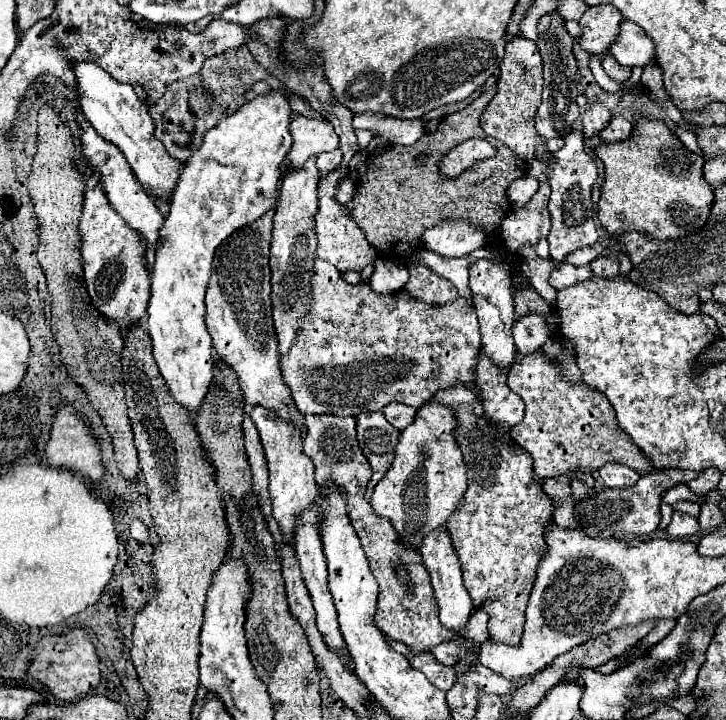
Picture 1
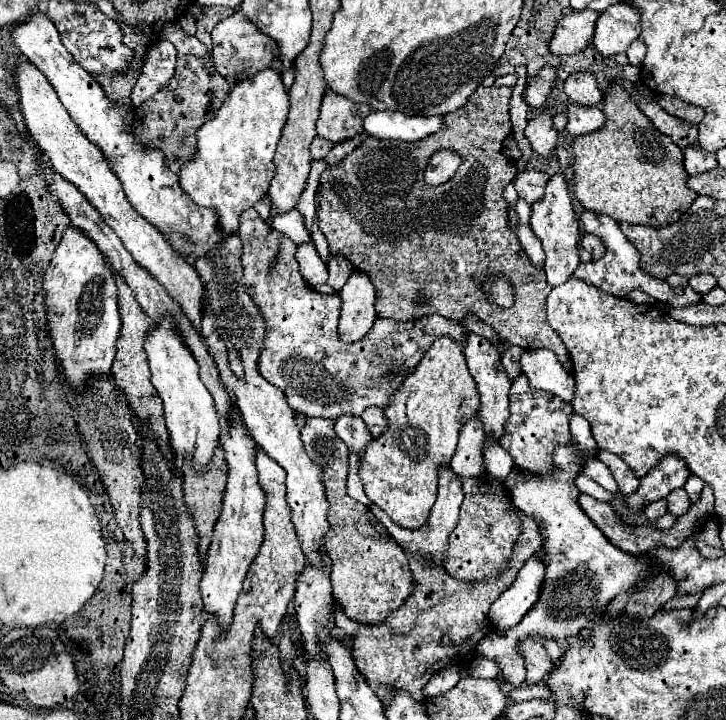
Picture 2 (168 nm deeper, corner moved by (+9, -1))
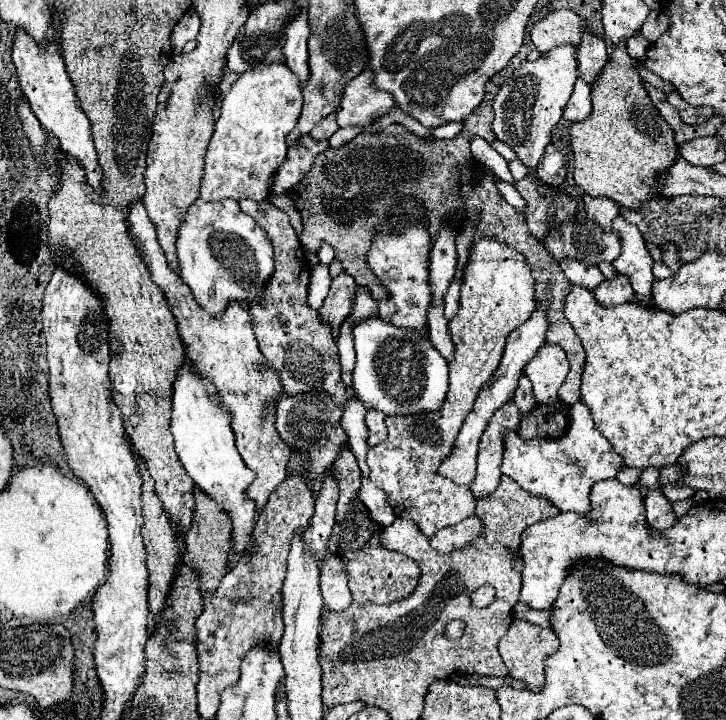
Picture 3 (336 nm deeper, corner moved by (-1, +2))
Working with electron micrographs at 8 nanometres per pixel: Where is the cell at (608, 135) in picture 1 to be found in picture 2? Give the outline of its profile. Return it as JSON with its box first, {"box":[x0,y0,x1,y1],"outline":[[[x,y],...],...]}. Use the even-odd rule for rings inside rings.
{"box":[567,103,605,137],"outline":[[[569,103],[567,115],[569,115],[567,131],[575,137],[595,133],[605,125],[605,113],[599,107],[577,107],[575,103]]]}

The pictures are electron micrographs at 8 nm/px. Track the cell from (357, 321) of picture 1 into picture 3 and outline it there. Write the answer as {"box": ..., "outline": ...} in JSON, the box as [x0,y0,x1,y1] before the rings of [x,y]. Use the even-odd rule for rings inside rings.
{"box":[239,200,355,408],"outline":[[[239,200],[239,206],[243,212],[253,216],[255,222],[261,228],[265,228],[265,232],[269,232],[275,248],[275,274],[271,276],[267,290],[263,290],[263,302],[249,306],[263,356],[279,372],[287,394],[325,390],[343,408],[345,400],[355,396],[351,396],[351,388],[343,390],[341,386],[337,342],[331,336],[331,328],[327,328],[327,324],[319,320],[317,312],[307,306],[307,286],[311,268],[305,260],[303,246],[299,244],[289,216],[283,210],[275,208],[269,200]]]}

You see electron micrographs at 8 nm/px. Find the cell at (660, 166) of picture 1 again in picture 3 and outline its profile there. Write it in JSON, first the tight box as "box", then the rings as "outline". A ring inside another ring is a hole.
{"box":[569,42,679,208],"outline":[[[619,42],[611,54],[609,62],[603,66],[601,74],[591,84],[591,104],[593,110],[589,118],[581,122],[573,122],[569,126],[569,142],[575,156],[575,170],[573,180],[591,196],[605,196],[621,206],[635,208],[635,204],[643,204],[647,196],[655,196],[655,180],[663,168],[669,168],[679,152],[675,144],[673,130],[669,124],[659,116],[659,110],[651,104],[647,90],[643,88],[643,80],[639,78],[633,58],[627,54],[625,42]]]}

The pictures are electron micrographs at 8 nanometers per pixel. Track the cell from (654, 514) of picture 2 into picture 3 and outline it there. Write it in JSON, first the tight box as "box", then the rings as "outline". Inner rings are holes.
{"box":[641,468,661,488],"outline":[[[647,468],[647,470],[641,474],[641,484],[645,484],[647,488],[659,488],[659,472],[661,472],[661,468]]]}

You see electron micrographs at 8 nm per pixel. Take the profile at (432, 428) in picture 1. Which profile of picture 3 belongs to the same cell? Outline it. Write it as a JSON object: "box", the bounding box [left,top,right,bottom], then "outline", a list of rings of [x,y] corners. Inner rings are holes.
{"box":[367,238,535,538],"outline":[[[481,238],[479,242],[475,242],[471,248],[469,262],[465,266],[459,312],[449,322],[449,334],[453,336],[453,342],[455,342],[455,358],[449,362],[449,392],[447,392],[447,400],[443,408],[435,412],[435,416],[389,416],[385,418],[385,426],[389,430],[387,440],[377,444],[375,448],[369,448],[367,452],[367,466],[371,470],[369,480],[389,494],[389,502],[393,502],[395,514],[415,520],[419,524],[419,530],[427,538],[431,538],[441,528],[459,524],[461,520],[471,516],[475,510],[477,500],[471,496],[469,488],[453,484],[451,480],[439,476],[437,468],[445,460],[445,456],[451,454],[453,442],[459,434],[459,428],[465,416],[471,412],[475,404],[475,396],[479,394],[479,388],[483,388],[483,384],[487,384],[487,380],[491,380],[491,376],[495,374],[501,362],[509,332],[519,328],[531,316],[533,310],[535,310],[535,280],[531,276],[527,258],[497,240]]]}

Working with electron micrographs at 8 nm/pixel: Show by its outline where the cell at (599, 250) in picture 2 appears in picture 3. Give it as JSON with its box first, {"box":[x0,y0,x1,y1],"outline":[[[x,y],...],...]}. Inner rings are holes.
{"box":[583,196,619,228],"outline":[[[583,196],[585,212],[587,218],[595,220],[597,224],[603,224],[603,228],[611,226],[611,220],[619,214],[619,204],[609,198],[593,198],[593,196]]]}

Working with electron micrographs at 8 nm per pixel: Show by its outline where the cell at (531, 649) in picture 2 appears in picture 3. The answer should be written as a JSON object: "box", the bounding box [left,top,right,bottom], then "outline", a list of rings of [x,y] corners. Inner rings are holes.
{"box":[499,618,559,690],"outline":[[[515,618],[507,630],[507,634],[499,640],[499,654],[505,662],[505,666],[509,668],[509,676],[517,678],[517,680],[525,680],[529,690],[541,688],[545,684],[545,676],[543,676],[543,662],[545,658],[555,652],[555,648],[559,646],[559,638],[555,636],[555,632],[551,628],[541,628],[535,624],[529,624],[527,620]]]}

